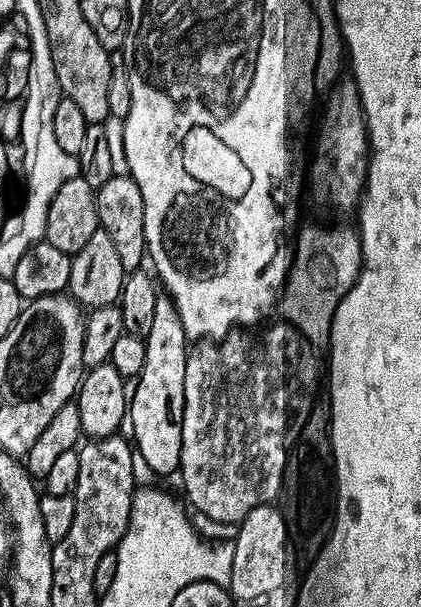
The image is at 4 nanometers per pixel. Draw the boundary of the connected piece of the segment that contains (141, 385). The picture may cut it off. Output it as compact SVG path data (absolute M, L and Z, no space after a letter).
M166 293L157 297L153 325L145 336L145 365L134 380L129 395L129 427L135 434L133 447L141 451L156 476L175 475L181 461L181 425L185 409L185 365L189 340Z

